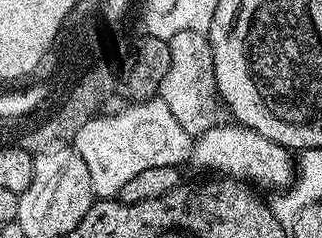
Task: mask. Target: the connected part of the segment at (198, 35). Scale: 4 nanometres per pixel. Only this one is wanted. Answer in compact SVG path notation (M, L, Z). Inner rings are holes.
M184 31L175 33L170 41L171 65L168 78L165 79L165 101L169 102L167 109L171 109L175 121L183 125L183 129L190 137L202 135L212 127L218 126L223 115L223 104L217 94L215 81L215 65L209 37L203 31Z

